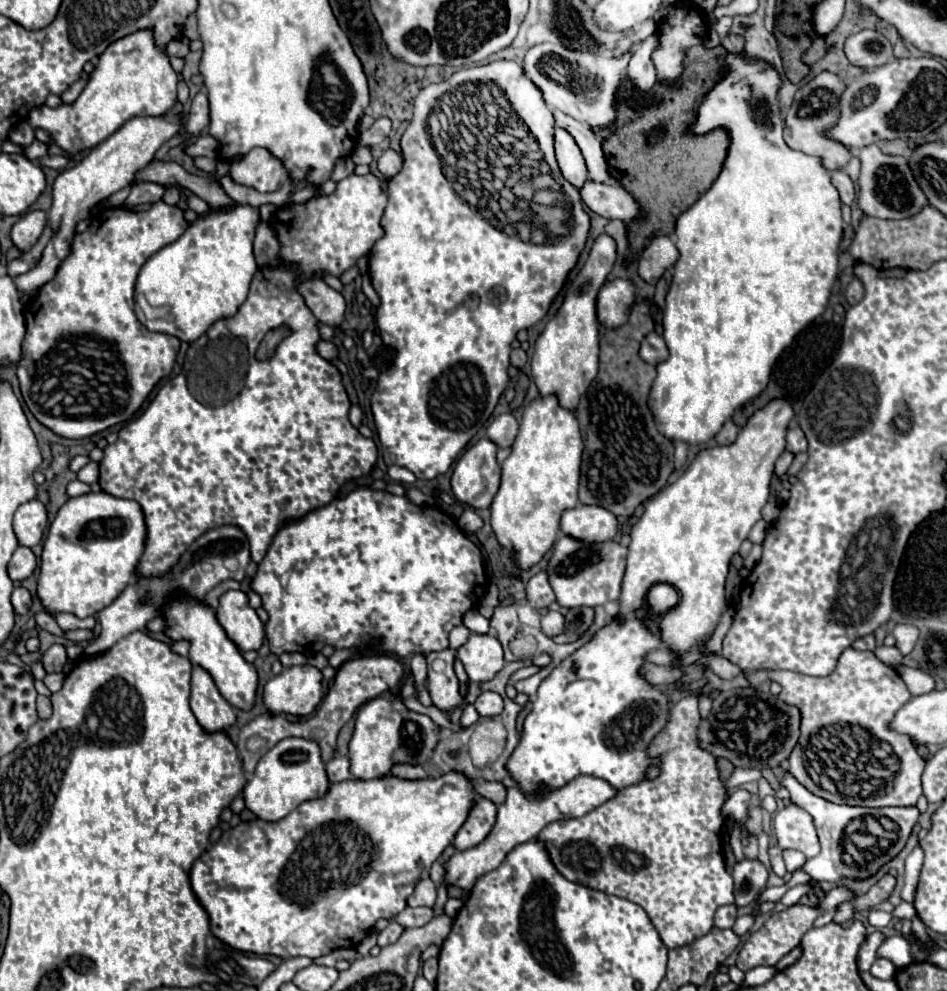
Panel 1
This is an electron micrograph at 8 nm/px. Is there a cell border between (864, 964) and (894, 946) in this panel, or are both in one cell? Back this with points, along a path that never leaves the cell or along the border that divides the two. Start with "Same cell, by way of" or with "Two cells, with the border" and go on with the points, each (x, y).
Two cells, with the border (877, 959), (876, 952), (878, 952), (878, 948), (880, 948), (882, 942), (888, 939), (888, 933)

